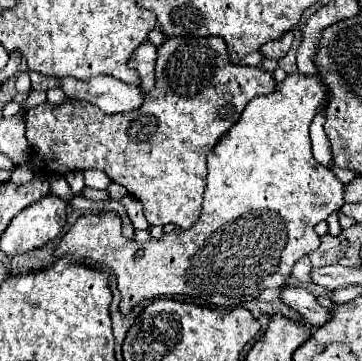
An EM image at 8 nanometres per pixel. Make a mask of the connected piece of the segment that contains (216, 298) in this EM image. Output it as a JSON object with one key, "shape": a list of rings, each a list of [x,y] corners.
{"shape":[[[293,72],[289,74],[279,86],[275,92],[267,94],[267,96],[257,96],[253,98],[247,108],[243,110],[239,122],[219,140],[219,146],[215,146],[211,150],[211,154],[207,156],[207,190],[205,190],[205,202],[203,202],[203,208],[201,208],[201,216],[199,220],[189,228],[189,230],[175,230],[173,234],[167,234],[163,236],[161,240],[155,240],[151,238],[147,244],[141,244],[137,240],[125,240],[121,236],[121,220],[115,212],[97,212],[97,214],[85,214],[81,216],[73,226],[71,230],[61,238],[61,242],[57,244],[55,248],[55,254],[57,256],[63,256],[67,252],[71,254],[79,254],[83,258],[91,258],[95,262],[101,262],[101,264],[107,264],[107,268],[111,270],[111,274],[115,274],[115,280],[117,280],[117,288],[121,292],[121,304],[119,304],[119,312],[121,314],[129,314],[133,310],[133,306],[137,306],[139,302],[143,300],[153,300],[153,298],[159,298],[159,296],[185,296],[185,298],[191,298],[195,302],[203,302],[207,306],[215,306],[215,308],[233,308],[249,298],[255,298],[259,296],[259,292],[263,292],[265,288],[283,288],[287,286],[287,280],[291,276],[291,268],[293,264],[307,256],[309,252],[313,252],[315,248],[319,248],[321,240],[319,236],[315,234],[315,224],[321,222],[321,220],[327,220],[329,214],[333,212],[339,212],[341,206],[345,204],[343,200],[343,184],[335,178],[335,174],[329,170],[329,168],[323,168],[311,154],[311,140],[309,140],[309,126],[313,122],[313,118],[319,114],[321,108],[327,106],[327,98],[329,98],[329,90],[327,86],[323,84],[321,76],[313,74],[313,76],[303,76],[299,72]]]}

